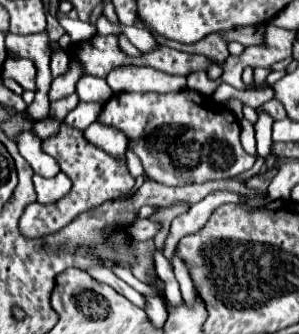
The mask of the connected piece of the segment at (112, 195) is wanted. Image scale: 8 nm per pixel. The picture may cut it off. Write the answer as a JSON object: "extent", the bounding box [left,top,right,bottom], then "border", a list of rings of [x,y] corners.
{"extent":[19,121,135,237],"border":[[[65,121],[61,123],[59,131],[53,137],[41,141],[41,149],[59,163],[61,173],[65,173],[73,181],[73,187],[65,197],[61,197],[55,203],[47,203],[47,205],[31,203],[25,209],[25,213],[19,221],[19,227],[25,233],[25,237],[43,237],[43,235],[55,233],[57,229],[61,229],[69,221],[73,221],[73,217],[77,217],[79,213],[89,211],[89,209],[93,209],[93,207],[97,207],[109,199],[121,199],[121,197],[129,195],[129,191],[135,185],[135,179],[131,177],[125,159],[111,157],[109,153],[105,153],[97,145],[89,143],[83,137],[83,131],[73,129]]]}

